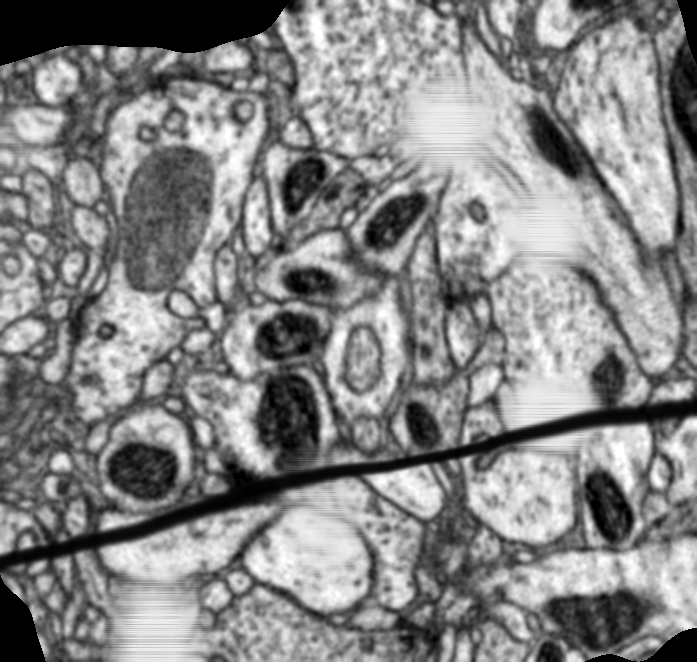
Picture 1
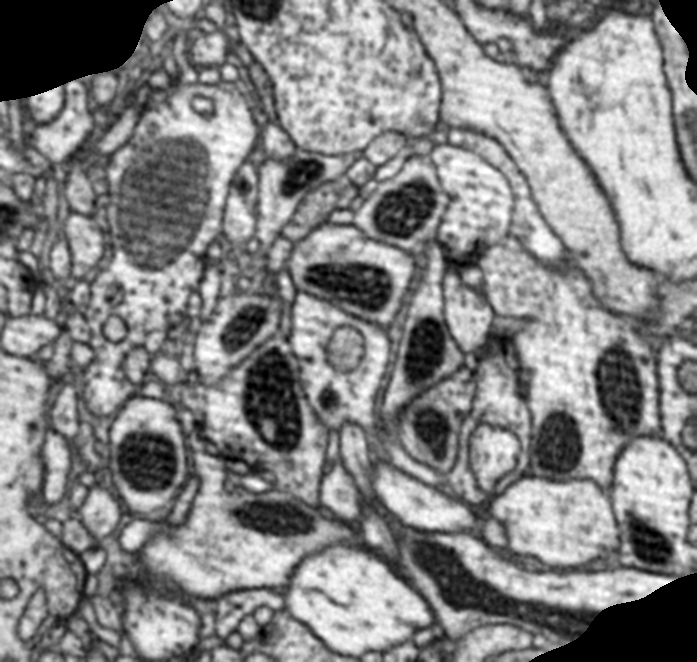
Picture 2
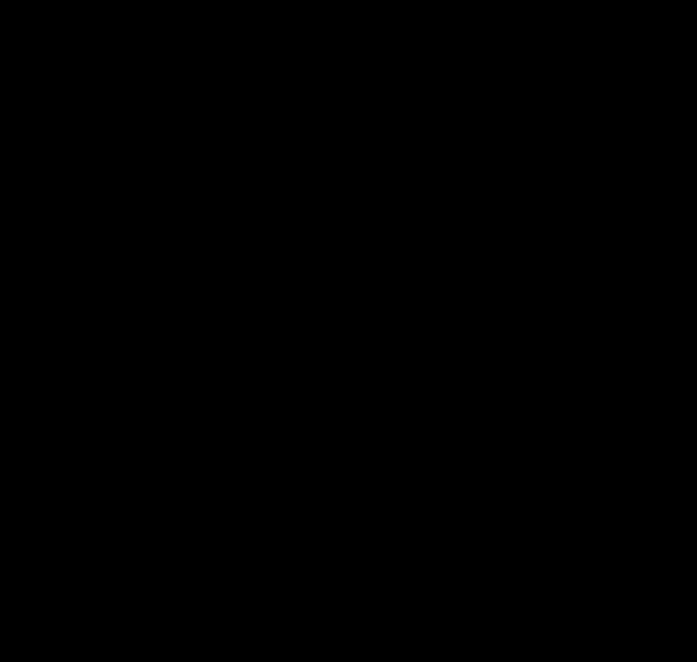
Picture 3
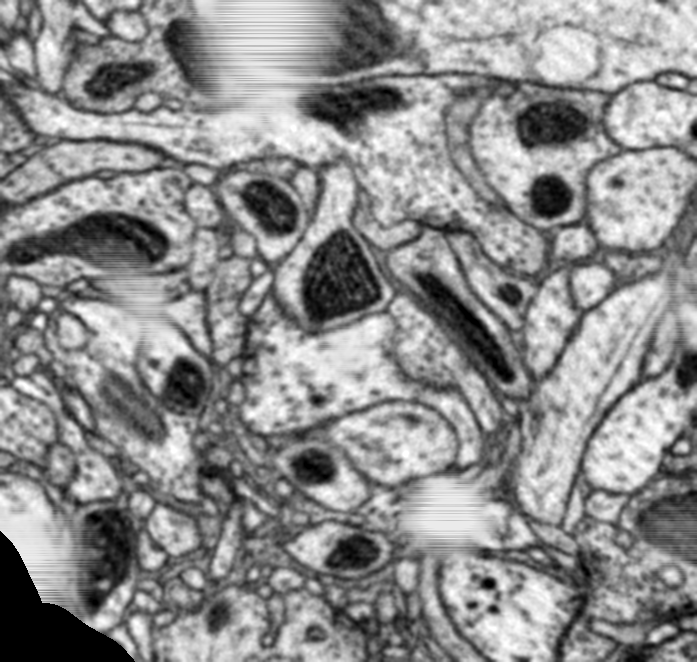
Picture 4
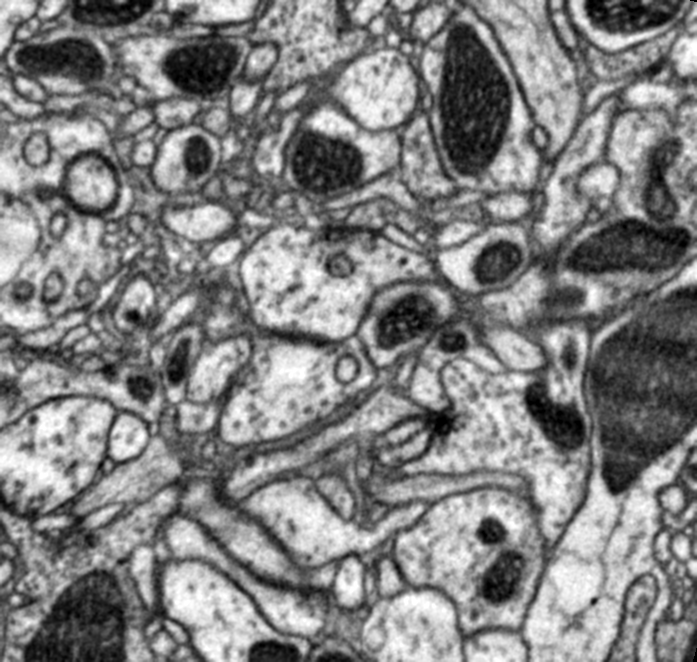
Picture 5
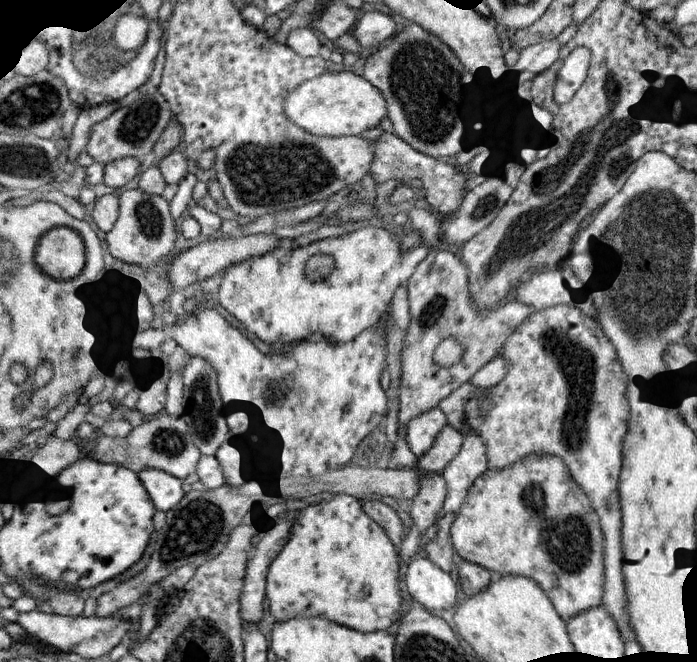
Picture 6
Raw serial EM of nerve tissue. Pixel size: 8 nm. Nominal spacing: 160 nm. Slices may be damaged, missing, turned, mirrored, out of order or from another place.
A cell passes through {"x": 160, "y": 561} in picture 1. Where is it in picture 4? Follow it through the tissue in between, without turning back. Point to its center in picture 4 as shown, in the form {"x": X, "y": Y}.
{"x": 553, "y": 431}

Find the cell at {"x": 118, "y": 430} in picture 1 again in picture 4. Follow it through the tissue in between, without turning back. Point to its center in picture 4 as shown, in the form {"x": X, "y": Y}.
{"x": 351, "y": 553}

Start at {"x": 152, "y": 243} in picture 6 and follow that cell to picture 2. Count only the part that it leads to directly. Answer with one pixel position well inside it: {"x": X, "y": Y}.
{"x": 86, "y": 246}

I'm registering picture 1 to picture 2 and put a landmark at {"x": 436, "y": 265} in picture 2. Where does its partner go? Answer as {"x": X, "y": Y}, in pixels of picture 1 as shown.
{"x": 439, "y": 271}

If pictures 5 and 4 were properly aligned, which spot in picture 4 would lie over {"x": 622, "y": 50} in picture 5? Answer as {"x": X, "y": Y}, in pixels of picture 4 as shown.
{"x": 18, "y": 122}

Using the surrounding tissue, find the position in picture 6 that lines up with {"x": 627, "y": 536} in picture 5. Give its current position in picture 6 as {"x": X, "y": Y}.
{"x": 678, "y": 445}

